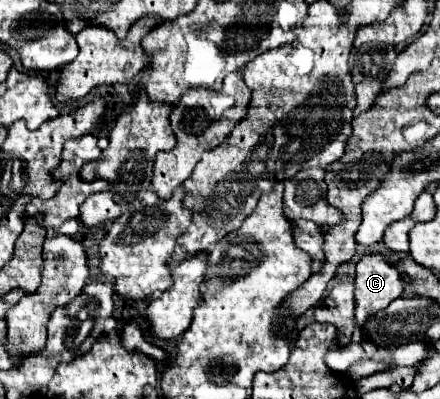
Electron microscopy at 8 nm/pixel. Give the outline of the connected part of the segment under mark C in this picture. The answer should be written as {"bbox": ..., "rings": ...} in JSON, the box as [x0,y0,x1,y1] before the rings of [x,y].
{"bbox":[355,254,403,334],"rings":[[[369,254],[367,258],[369,260],[361,256],[355,266],[355,318],[363,334],[367,314],[387,308],[389,302],[399,298],[403,292],[399,272],[387,256]]]}

